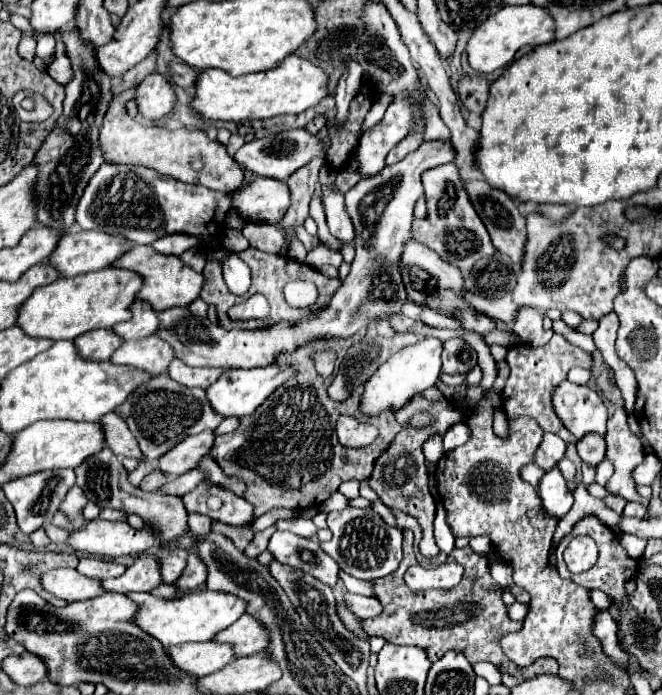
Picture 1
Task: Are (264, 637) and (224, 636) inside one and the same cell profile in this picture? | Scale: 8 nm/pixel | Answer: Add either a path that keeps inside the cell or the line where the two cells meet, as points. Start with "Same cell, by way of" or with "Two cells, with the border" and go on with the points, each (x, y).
Same cell, by way of (244, 634)

